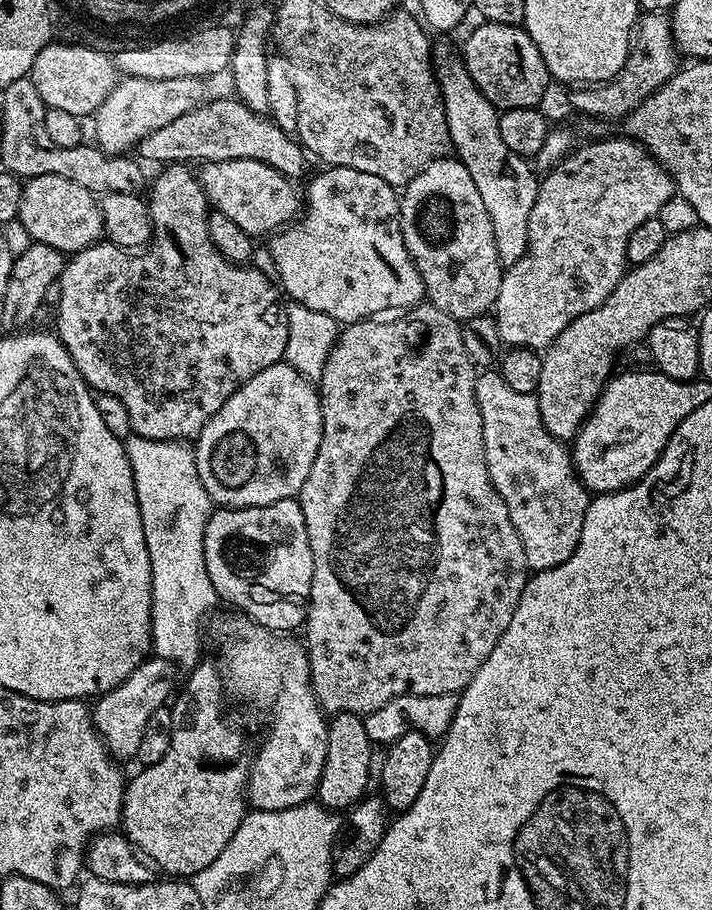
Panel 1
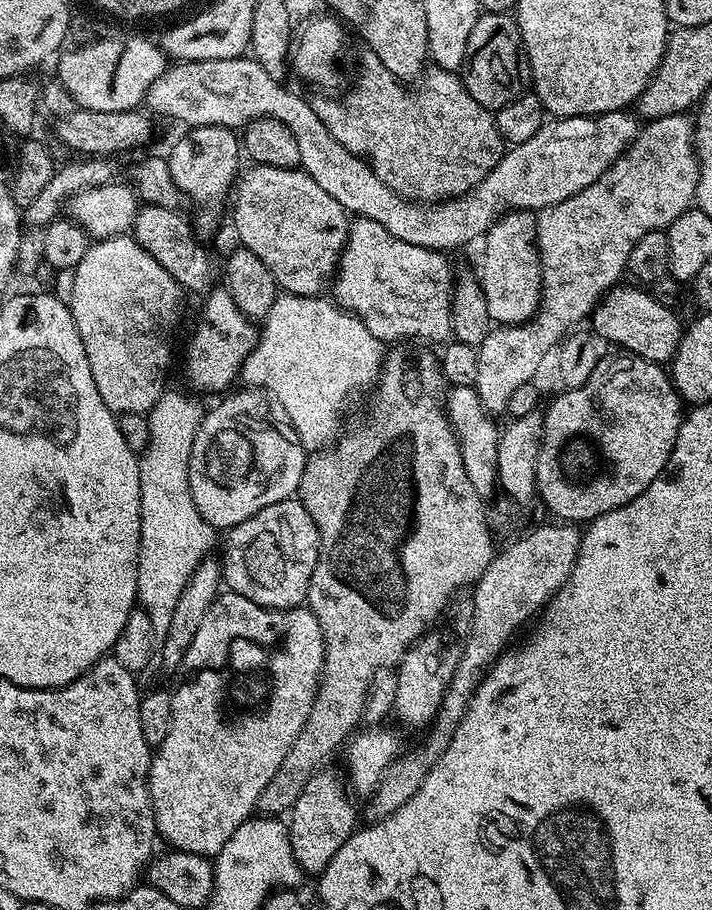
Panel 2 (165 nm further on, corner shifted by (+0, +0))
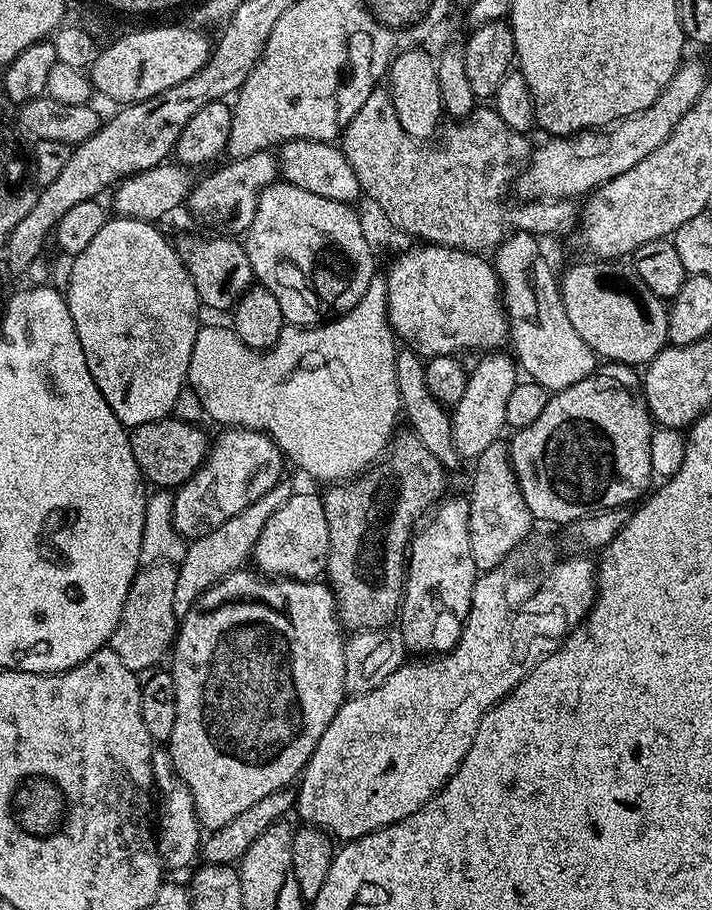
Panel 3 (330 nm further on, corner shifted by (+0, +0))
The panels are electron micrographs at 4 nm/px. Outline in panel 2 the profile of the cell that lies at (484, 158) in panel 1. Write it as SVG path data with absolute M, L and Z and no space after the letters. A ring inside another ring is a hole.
M505 212L496 218L482 237L484 253L480 256L478 279L482 294L486 294L486 310L490 310L490 318L497 325L524 324L540 304L542 270L536 241L536 217L535 212Z

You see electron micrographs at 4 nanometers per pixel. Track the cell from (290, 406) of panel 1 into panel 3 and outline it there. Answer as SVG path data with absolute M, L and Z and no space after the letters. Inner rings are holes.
M228 428L211 441L204 465L192 479L175 489L176 500L171 501L174 526L185 538L205 536L213 528L222 526L234 514L242 514L246 506L258 502L276 484L281 483L286 457L280 447L264 435L249 428Z

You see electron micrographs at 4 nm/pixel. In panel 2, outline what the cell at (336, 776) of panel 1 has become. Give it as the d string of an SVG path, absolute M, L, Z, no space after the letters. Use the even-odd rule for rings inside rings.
M321 770L314 778L310 778L310 782L306 782L306 790L302 790L298 802L294 802L290 810L292 820L287 821L294 856L298 866L306 874L324 872L330 858L334 858L334 854L342 850L342 846L358 828L358 812L357 809L356 812L352 809L353 797L345 777L341 773L339 776L336 772L328 771Z

